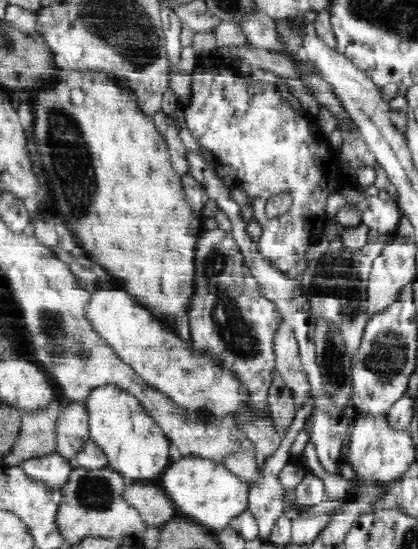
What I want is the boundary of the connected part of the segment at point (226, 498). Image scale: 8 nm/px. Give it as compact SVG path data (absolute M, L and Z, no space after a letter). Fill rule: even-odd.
M187 456L171 461L157 479L157 484L185 519L205 526L213 533L223 530L233 517L247 510L248 486L240 483L227 468L208 459Z

